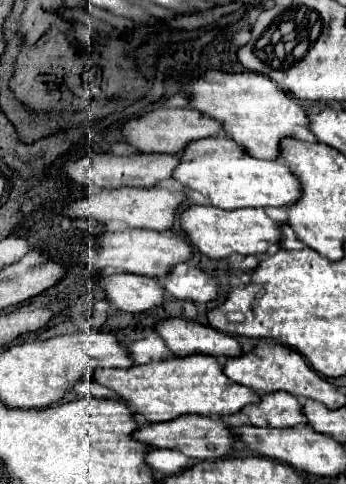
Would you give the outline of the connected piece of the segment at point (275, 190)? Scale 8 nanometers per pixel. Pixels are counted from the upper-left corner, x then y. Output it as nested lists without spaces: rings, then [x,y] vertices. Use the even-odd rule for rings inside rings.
[[[205,137],[185,145],[179,155],[179,165],[173,171],[187,189],[195,189],[207,197],[213,207],[221,209],[245,209],[245,207],[287,207],[301,195],[297,177],[281,161],[263,161],[249,157],[229,137]]]

